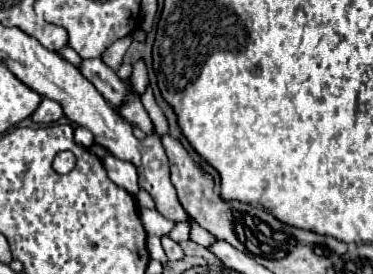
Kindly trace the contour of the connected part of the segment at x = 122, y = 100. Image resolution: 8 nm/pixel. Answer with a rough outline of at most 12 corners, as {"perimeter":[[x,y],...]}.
{"perimeter":[[101,59],[77,69],[145,135],[155,133],[141,97]]}

